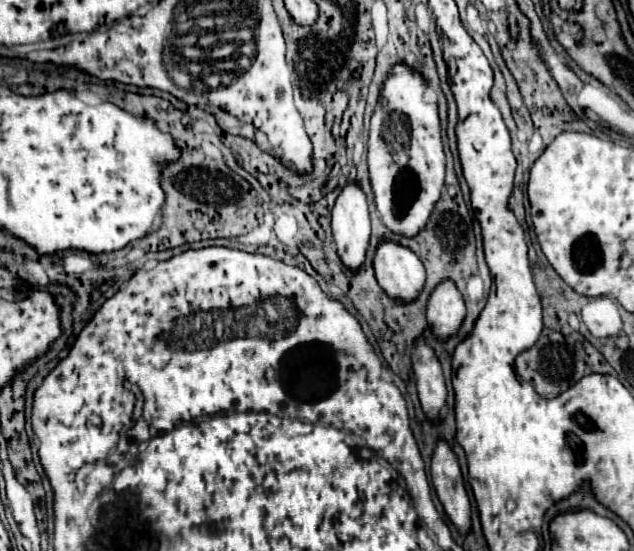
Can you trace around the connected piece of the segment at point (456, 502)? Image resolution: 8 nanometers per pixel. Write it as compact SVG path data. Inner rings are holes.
M439 441L431 457L431 481L449 519L461 533L471 529L471 507L457 457L447 441Z

